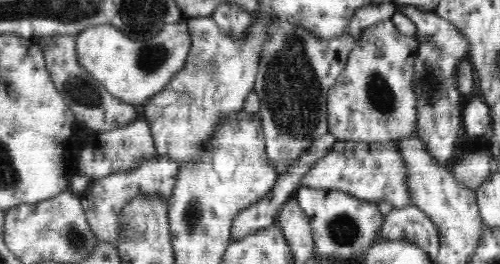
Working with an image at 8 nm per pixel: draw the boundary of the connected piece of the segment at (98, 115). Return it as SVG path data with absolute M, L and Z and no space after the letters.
M54 35L53 41L48 41L44 37L33 38L32 41L33 44L41 48L54 86L58 92L61 92L66 100L65 103L71 108L76 122L80 122L94 134L114 130L119 126L126 126L134 122L138 119L138 112L134 105L122 102L119 98L112 96L100 82L94 80L91 74L86 73L84 68L79 65L74 37L73 35Z

